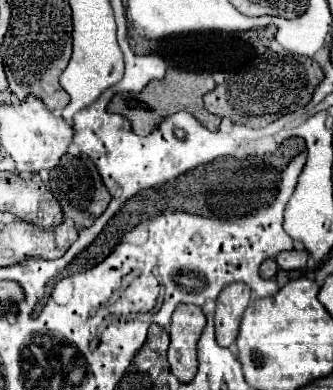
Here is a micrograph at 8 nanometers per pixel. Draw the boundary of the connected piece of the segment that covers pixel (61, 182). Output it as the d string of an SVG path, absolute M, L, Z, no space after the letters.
M64 155L60 159L60 163L50 171L50 183L48 183L48 187L54 193L54 197L58 199L58 203L62 205L64 215L70 217L76 225L82 225L82 227L92 225L96 221L96 217L100 213L104 213L104 209L110 203L110 193L104 187L96 165L88 157Z

